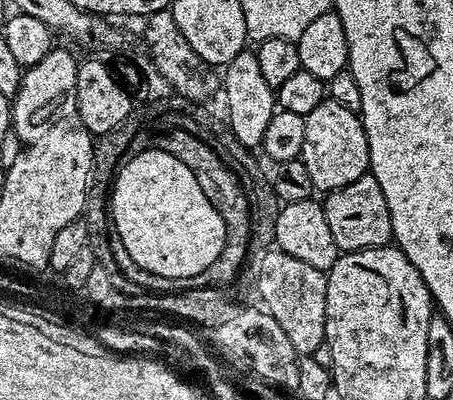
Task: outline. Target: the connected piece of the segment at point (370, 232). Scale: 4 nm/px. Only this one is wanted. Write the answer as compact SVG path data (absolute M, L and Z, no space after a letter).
M361 175L352 185L325 192L321 205L339 252L391 246L394 238L392 217L388 213L388 201L384 201L384 189L380 189L380 181L376 181L374 175Z

